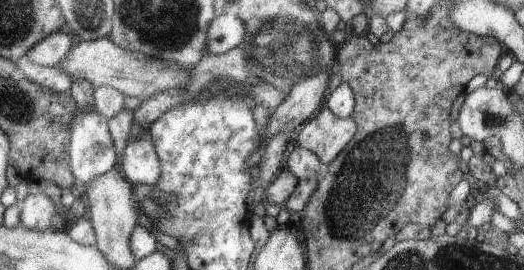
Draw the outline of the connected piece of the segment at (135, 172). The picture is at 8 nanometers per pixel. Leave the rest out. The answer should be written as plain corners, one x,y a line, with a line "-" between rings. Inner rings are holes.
151,140
130,141
123,151
118,168
133,187
138,184
156,187
160,183
161,159

